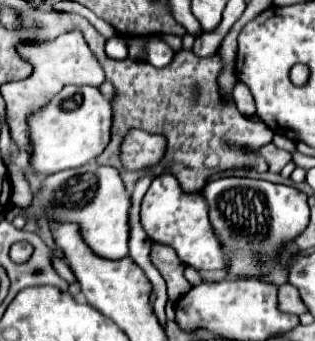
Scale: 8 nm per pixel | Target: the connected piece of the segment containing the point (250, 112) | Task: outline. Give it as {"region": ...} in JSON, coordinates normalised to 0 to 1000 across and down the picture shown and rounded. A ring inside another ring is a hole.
{"region":[[[749,240],[743,264],[737,264],[737,282],[743,282],[743,293],[749,293],[756,323],[762,323],[775,340],[806,340],[806,334],[813,334],[806,287],[800,287],[794,264],[787,264],[768,240]]]}

